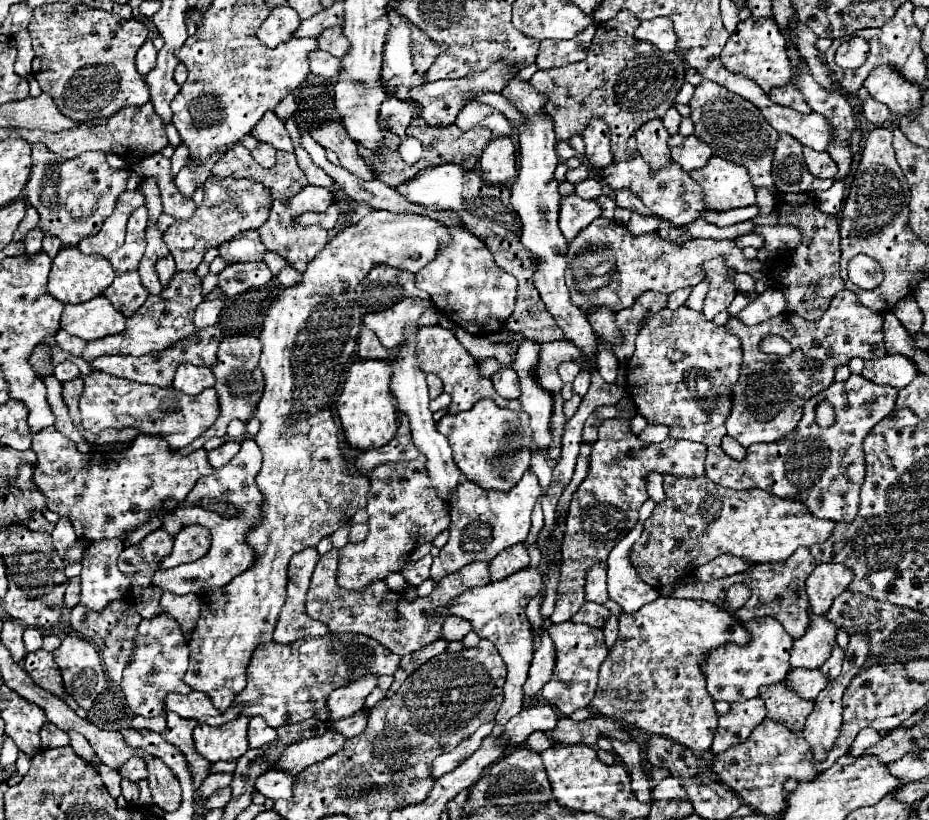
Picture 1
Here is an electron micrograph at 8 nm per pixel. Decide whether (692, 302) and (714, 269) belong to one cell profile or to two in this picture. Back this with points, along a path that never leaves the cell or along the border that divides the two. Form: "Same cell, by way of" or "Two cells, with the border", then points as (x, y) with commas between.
Two cells, with the border (703, 311), (705, 296), (709, 291), (709, 287), (706, 284)

